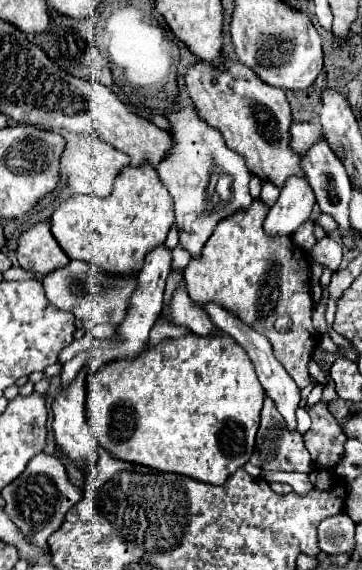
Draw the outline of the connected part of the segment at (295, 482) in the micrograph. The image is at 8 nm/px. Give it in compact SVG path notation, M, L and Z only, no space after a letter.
M263 472L261 474L267 482L287 482L293 490L297 490L299 492L299 496L305 496L307 492L311 492L311 482L309 482L309 476L307 474L295 474L295 472L291 472L291 474L287 474L287 472Z

